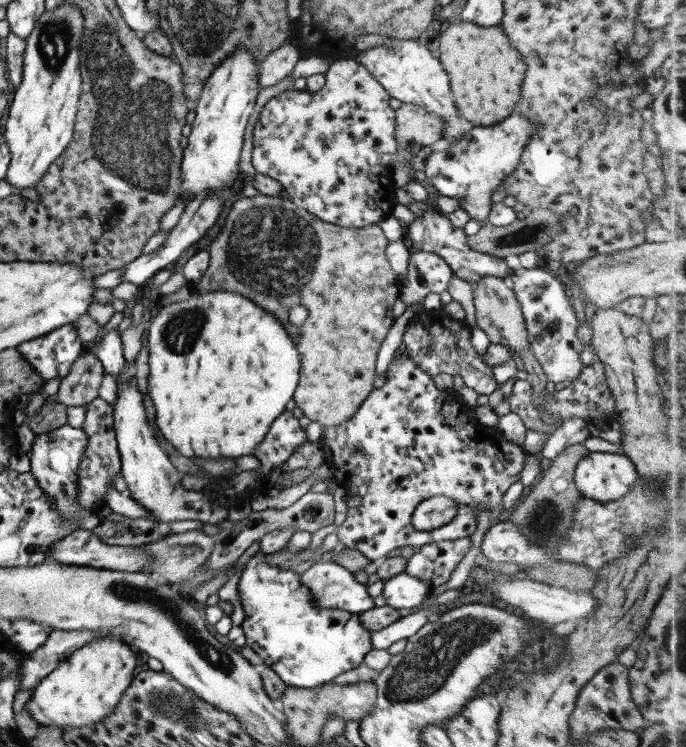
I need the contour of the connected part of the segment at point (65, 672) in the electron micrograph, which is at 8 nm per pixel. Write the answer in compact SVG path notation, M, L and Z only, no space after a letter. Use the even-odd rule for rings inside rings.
M109 637L94 638L77 647L64 661L59 661L57 666L36 684L24 707L38 726L49 726L64 731L91 726L95 722L101 722L101 718L105 718L119 702L124 690L132 681L134 664L133 651L121 640Z

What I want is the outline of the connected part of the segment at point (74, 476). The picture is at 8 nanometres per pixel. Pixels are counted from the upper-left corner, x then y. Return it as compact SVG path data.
M65 423L53 431L35 435L35 440L28 454L30 460L28 473L37 481L39 488L54 504L54 508L57 508L57 513L63 519L69 519L77 513L78 474L76 472L86 444L87 435L83 432L83 429L71 428Z

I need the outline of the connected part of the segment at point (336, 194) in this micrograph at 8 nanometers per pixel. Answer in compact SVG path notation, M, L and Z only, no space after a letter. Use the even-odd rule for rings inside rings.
M341 57L339 61L333 61L324 72L324 80L325 84L317 92L312 92L311 94L309 91L290 88L272 97L261 107L252 132L251 164L256 173L277 181L283 190L282 195L292 201L295 206L306 210L323 222L345 228L375 225L383 216L391 215L396 205L395 186L391 178L390 168L390 161L396 153L396 140L394 137L395 113L389 107L390 96L355 58Z

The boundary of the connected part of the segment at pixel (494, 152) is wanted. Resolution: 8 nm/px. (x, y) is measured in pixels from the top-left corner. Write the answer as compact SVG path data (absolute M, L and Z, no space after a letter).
M518 113L488 127L473 127L450 147L433 151L424 160L426 186L432 194L441 194L458 200L459 208L479 221L480 226L488 223L489 197L519 162L525 143L530 139L539 122L533 122Z

